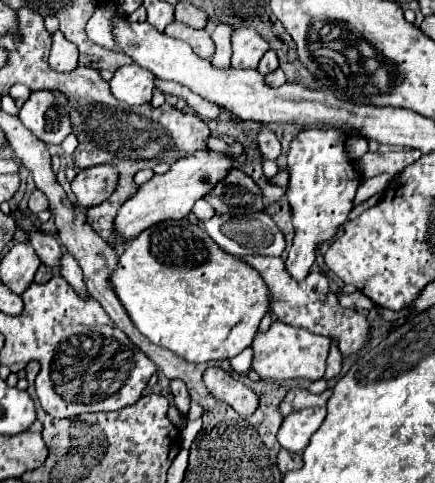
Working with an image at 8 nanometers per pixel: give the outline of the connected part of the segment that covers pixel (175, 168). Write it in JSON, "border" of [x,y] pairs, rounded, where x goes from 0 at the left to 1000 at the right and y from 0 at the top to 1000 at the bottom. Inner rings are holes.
{"border":[[[455,311],[423,327],[409,327],[386,348],[382,360],[354,364],[345,377],[326,381],[317,389],[317,398],[294,418],[280,422],[280,431],[271,435],[271,447],[262,455],[262,484],[276,489],[280,497],[299,501],[322,480],[331,480],[336,472],[345,472],[372,455],[428,451],[437,443],[446,418],[469,410],[501,377],[510,377],[520,369],[520,360],[529,360],[529,352],[538,348],[538,335],[561,335],[566,323],[570,323],[570,311],[561,311],[552,323],[538,323],[529,315]]]}

